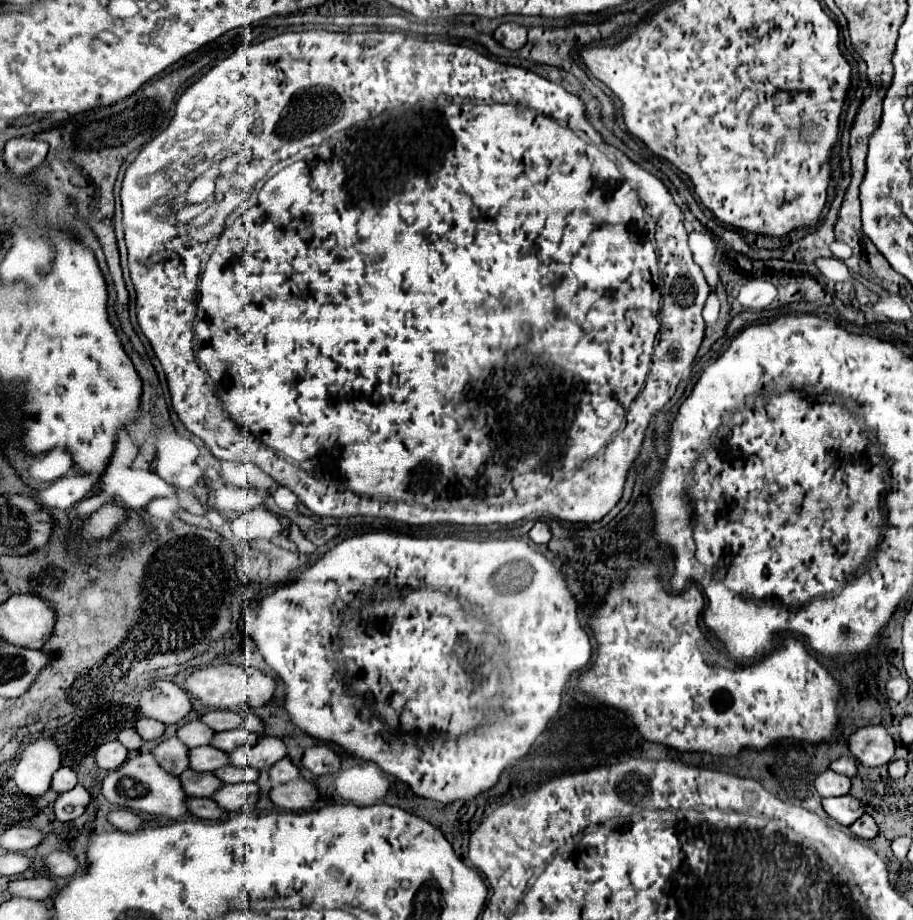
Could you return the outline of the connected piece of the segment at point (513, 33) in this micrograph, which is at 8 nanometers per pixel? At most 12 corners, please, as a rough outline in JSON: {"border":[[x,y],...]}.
{"border":[[516,22],[496,28],[494,38],[508,50],[526,44],[526,28]]}

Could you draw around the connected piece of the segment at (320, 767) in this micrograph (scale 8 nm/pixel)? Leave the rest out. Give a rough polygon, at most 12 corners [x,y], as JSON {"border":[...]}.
{"border":[[328,744],[304,752],[302,764],[316,776],[340,770],[340,756]]}

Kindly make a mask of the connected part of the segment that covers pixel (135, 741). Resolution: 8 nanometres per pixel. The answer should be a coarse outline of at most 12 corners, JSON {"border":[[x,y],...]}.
{"border":[[134,728],[118,734],[128,750],[140,750],[144,740]]}

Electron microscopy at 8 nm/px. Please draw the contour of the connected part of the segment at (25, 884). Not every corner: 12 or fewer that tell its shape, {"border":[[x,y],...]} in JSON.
{"border":[[36,876],[8,884],[12,896],[46,900],[56,890],[50,878]]}

